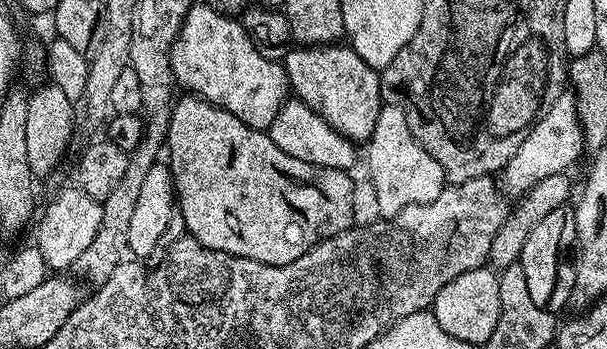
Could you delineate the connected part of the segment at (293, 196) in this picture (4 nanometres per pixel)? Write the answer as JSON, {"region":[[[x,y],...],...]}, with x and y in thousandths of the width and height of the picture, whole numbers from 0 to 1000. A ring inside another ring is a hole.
{"region":[[[300,272],[288,287],[280,315],[280,361],[273,390],[272,424],[280,427],[277,470],[280,496],[287,504],[287,539],[290,544],[290,599],[301,610],[306,665],[311,676],[321,679],[336,708],[349,719],[369,719],[376,731],[389,731],[402,742],[427,748],[437,759],[473,759],[494,731],[501,731],[516,702],[526,702],[534,685],[560,673],[560,662],[578,653],[583,645],[580,616],[580,536],[585,510],[568,484],[549,484],[547,479],[517,476],[514,467],[494,464],[484,456],[448,404],[438,375],[409,364],[389,330],[364,312],[361,301],[351,301],[333,278],[318,272]]]}

